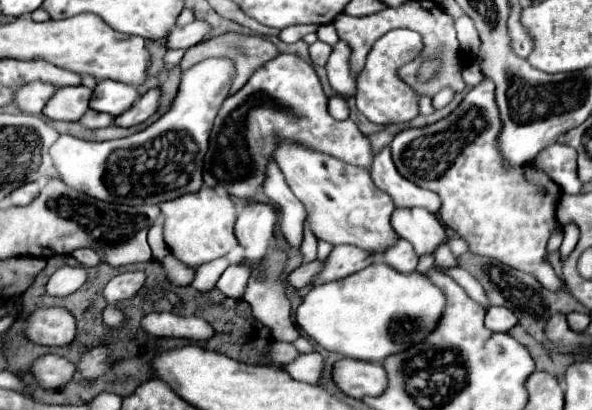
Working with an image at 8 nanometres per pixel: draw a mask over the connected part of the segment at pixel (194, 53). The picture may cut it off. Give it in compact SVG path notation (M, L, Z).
M223 33L223 35L215 35L215 37L207 39L207 41L203 41L199 45L193 45L191 49L187 49L185 57L183 57L181 65L179 65L179 69L187 71L189 67L193 67L193 65L197 65L197 63L201 63L203 59L209 59L209 57L229 57L229 59L233 59L235 71L237 71L235 81L233 81L231 91L229 91L229 95L233 95L237 89L241 89L251 79L251 75L253 75L253 71L257 71L257 67L263 67L269 59L275 59L277 55L279 55L279 49L271 41L267 41L263 37L239 35L239 33Z

